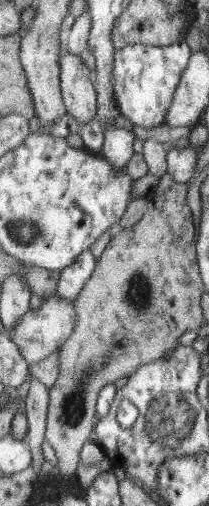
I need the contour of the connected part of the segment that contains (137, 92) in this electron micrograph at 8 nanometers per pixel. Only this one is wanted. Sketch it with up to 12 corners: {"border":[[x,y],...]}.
{"border":[[186,42],[117,49],[122,114],[166,123],[192,54]]}

